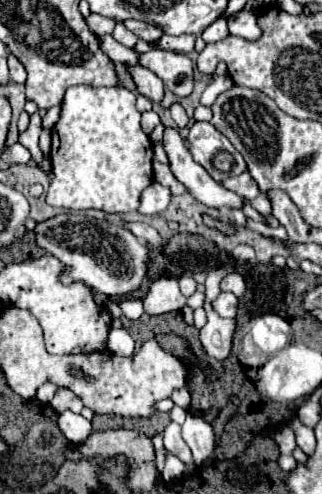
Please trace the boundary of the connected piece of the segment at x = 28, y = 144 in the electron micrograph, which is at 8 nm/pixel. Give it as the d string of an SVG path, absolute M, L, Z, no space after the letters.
M35 112L31 116L31 122L29 122L27 130L19 136L19 142L31 152L31 156L33 156L33 160L35 160L37 166L43 160L43 154L39 150L39 134L41 134L41 116L39 116L39 112Z

